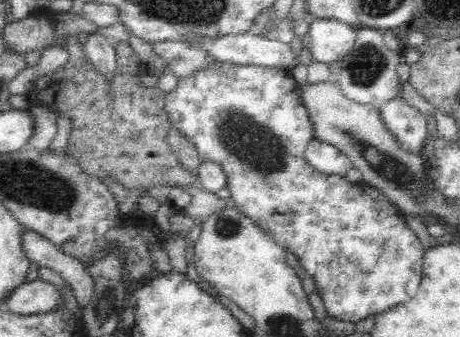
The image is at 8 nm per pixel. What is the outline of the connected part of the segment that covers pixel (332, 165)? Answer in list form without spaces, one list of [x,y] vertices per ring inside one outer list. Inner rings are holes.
[[[313,139],[304,154],[308,165],[321,175],[339,175],[345,177],[354,168],[354,164],[333,145]]]

